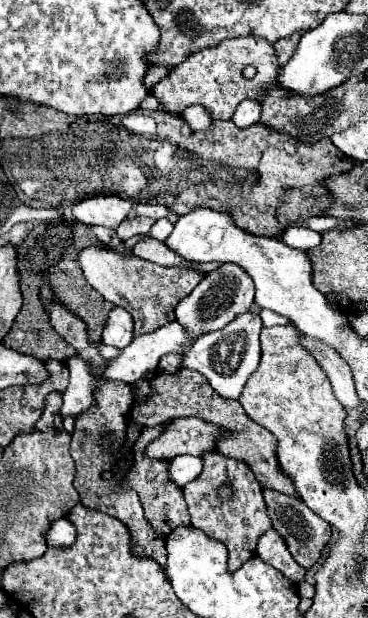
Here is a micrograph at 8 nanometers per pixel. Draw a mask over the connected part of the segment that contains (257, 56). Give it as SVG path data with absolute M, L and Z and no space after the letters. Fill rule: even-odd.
M239 37L187 57L153 87L153 95L163 101L167 113L179 115L185 107L199 103L209 109L213 119L231 119L243 99L263 99L263 87L275 81L277 71L279 67L275 61L273 45L257 37ZM247 65L253 65L257 69L257 75L253 79L243 77L243 69Z

